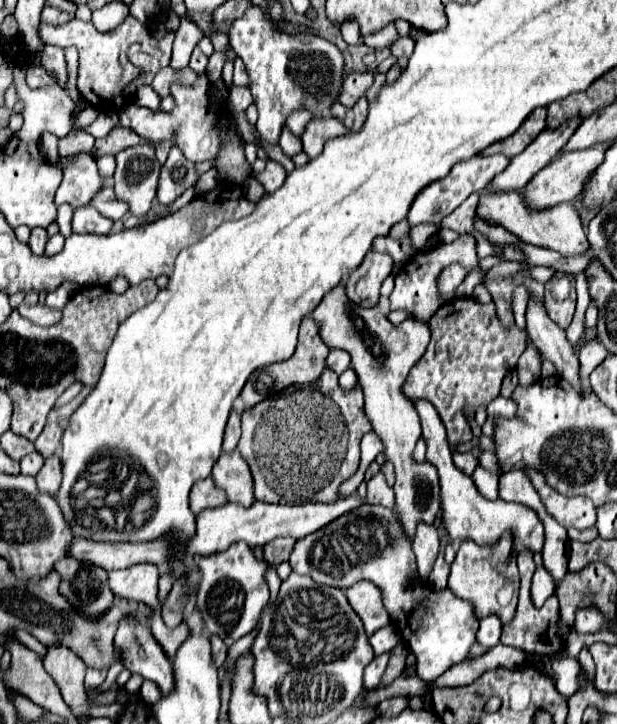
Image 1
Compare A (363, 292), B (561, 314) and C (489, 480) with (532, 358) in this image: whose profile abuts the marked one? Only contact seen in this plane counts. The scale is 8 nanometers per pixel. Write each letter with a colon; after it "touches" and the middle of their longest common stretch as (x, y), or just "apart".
A: apart
B: apart
C: apart

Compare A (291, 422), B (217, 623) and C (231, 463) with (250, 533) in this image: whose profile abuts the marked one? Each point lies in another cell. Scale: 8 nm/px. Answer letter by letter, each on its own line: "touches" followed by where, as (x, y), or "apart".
A: touches (321, 501)
B: touches (224, 549)
C: touches (242, 505)

